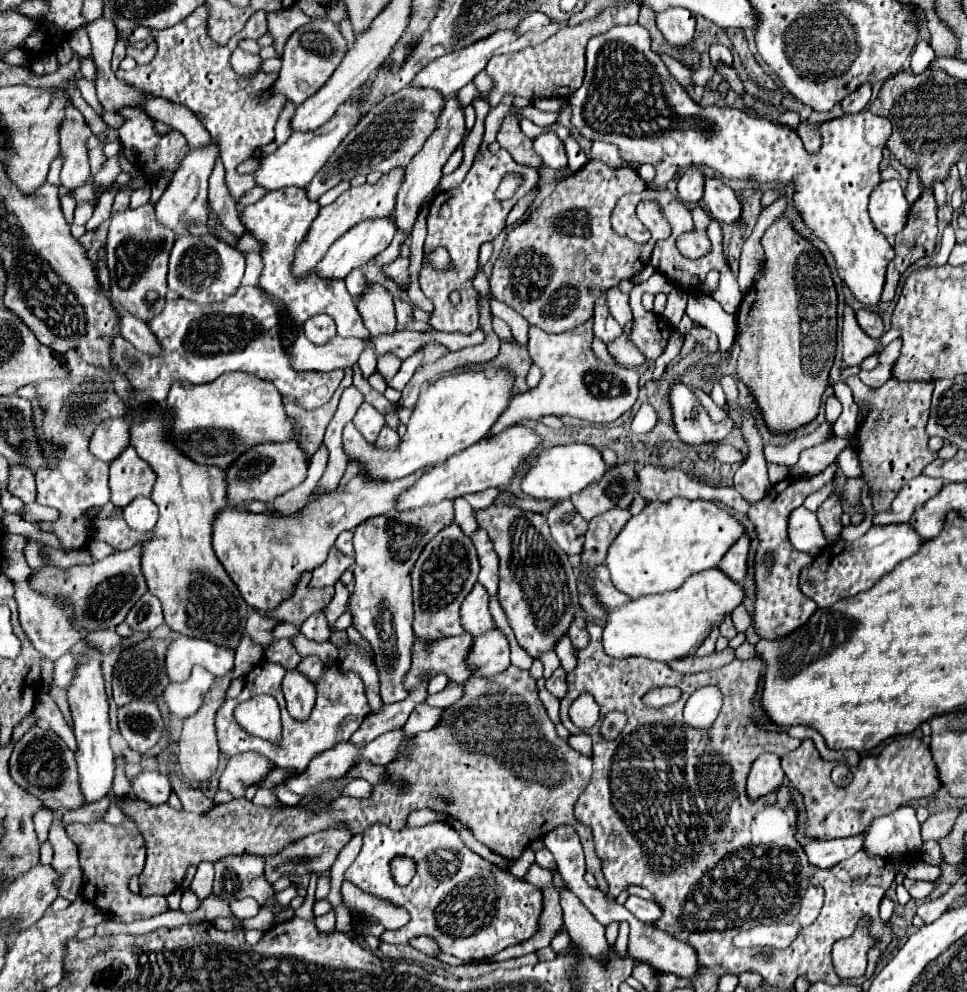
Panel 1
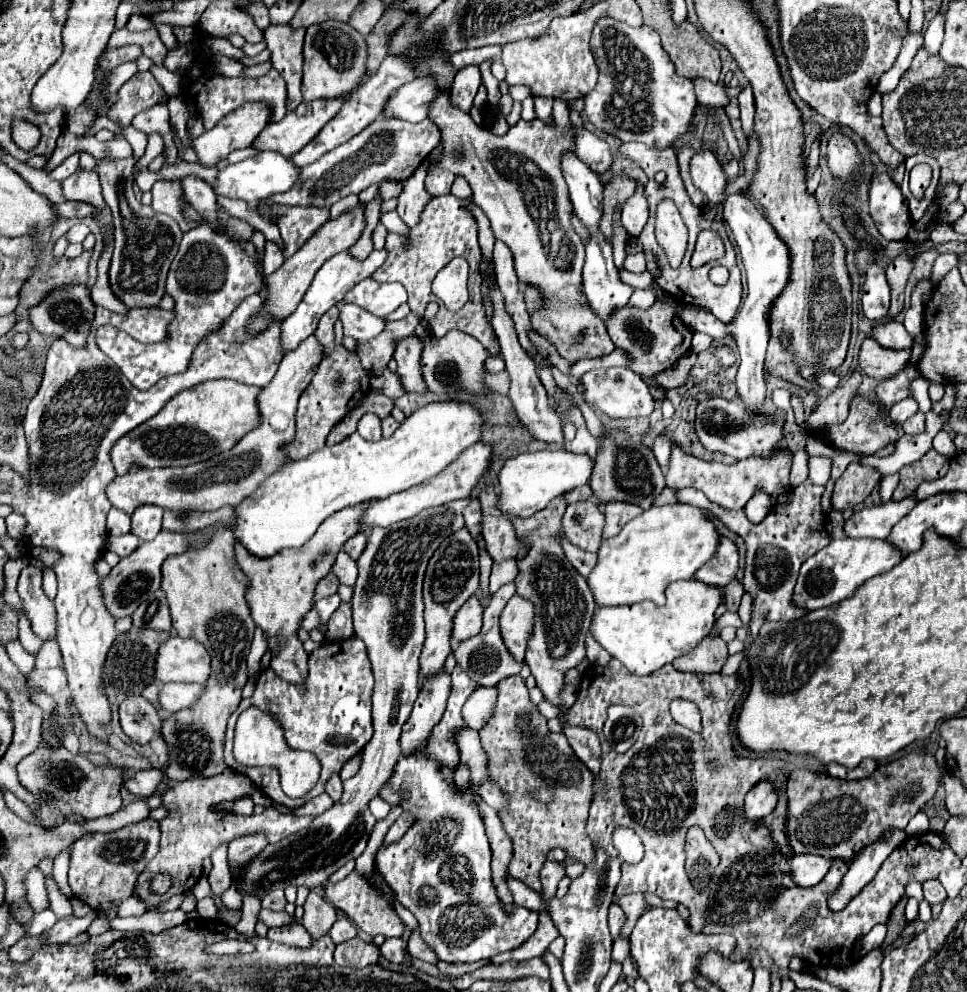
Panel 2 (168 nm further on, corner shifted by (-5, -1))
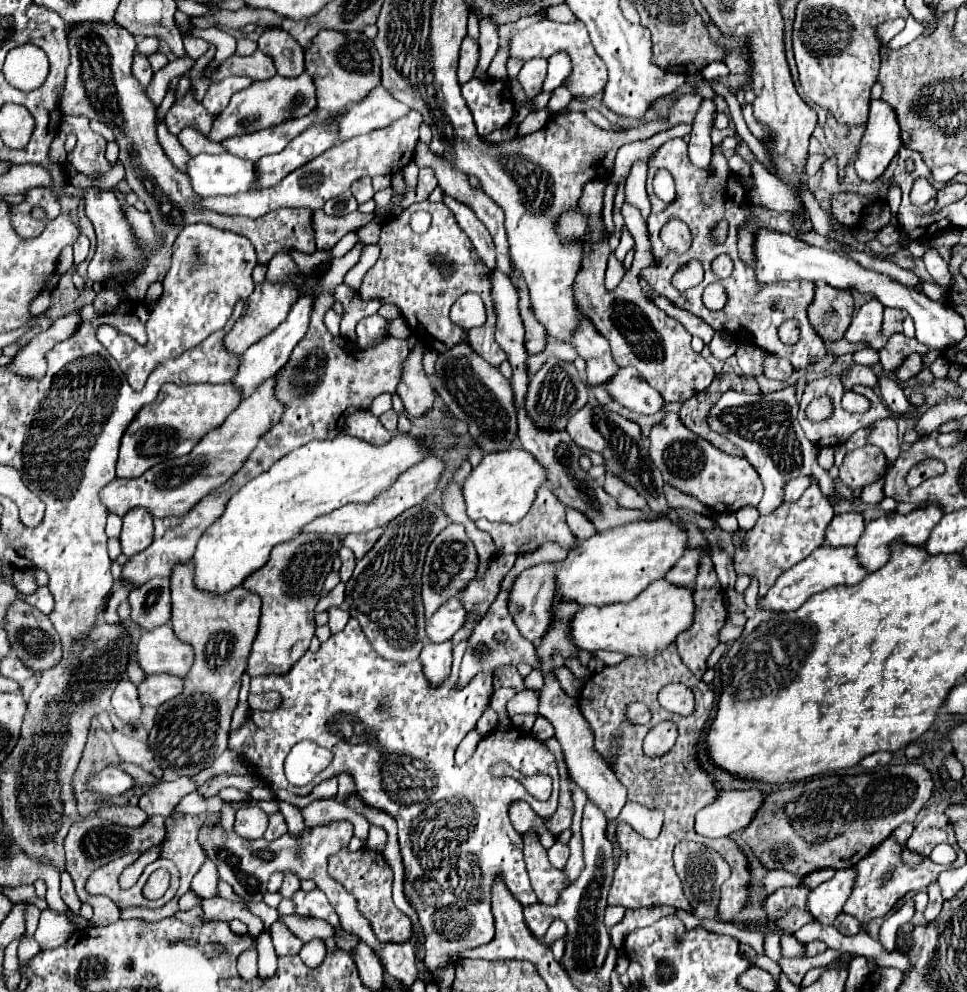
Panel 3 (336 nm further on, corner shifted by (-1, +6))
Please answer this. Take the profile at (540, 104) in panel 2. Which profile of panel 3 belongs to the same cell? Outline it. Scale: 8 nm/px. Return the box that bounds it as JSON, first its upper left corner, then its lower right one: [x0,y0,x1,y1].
[542,53,570,93]

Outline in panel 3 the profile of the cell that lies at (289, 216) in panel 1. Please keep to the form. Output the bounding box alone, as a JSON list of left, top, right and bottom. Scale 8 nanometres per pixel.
[356,315,386,349]

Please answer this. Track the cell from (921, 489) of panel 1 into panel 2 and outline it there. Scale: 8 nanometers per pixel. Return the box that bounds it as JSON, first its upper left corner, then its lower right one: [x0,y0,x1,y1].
[844,496,916,540]

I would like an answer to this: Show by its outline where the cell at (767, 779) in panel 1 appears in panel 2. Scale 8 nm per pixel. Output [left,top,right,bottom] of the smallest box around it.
[744,782,778,822]

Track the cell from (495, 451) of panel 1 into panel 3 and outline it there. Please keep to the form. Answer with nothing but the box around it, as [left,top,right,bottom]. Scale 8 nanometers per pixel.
[304,455,444,537]

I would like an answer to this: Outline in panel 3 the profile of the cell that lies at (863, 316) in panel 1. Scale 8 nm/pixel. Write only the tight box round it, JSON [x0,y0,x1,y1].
[878,333,928,371]

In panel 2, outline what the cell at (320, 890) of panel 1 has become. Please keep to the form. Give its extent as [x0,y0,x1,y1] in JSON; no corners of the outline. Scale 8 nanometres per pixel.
[302,890,338,939]

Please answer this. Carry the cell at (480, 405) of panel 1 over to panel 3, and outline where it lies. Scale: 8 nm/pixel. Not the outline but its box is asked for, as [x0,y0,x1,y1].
[192,433,434,593]

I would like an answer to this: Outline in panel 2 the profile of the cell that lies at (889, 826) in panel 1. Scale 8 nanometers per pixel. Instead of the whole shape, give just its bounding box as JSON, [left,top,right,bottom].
[828,830,906,912]

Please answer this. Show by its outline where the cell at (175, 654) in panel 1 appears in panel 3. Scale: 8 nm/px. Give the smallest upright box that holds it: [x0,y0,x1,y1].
[138,625,194,677]

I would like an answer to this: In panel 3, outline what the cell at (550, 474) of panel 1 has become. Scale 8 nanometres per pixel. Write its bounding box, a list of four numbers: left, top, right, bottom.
[462,449,548,523]

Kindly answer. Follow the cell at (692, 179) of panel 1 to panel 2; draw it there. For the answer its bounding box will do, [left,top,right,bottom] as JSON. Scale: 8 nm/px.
[690,150,726,204]

